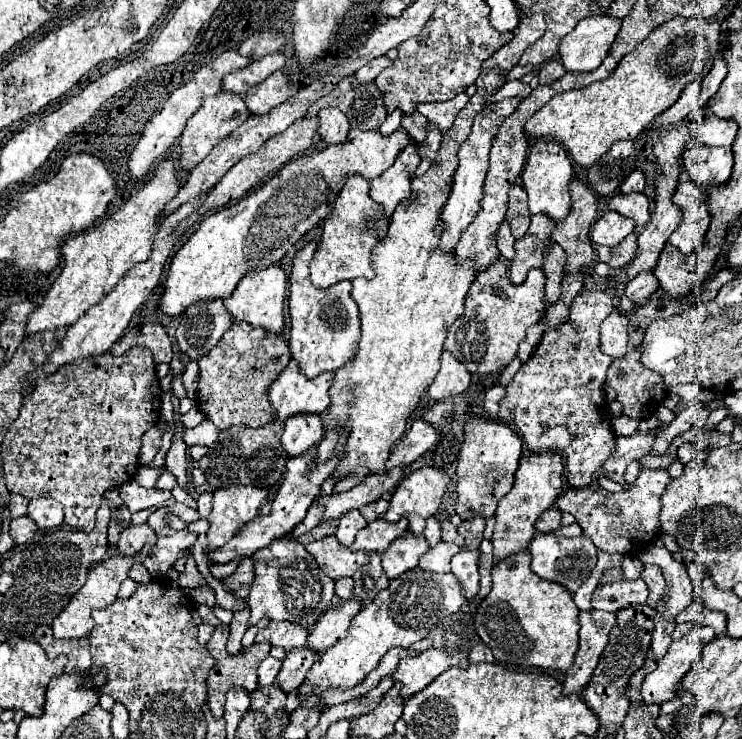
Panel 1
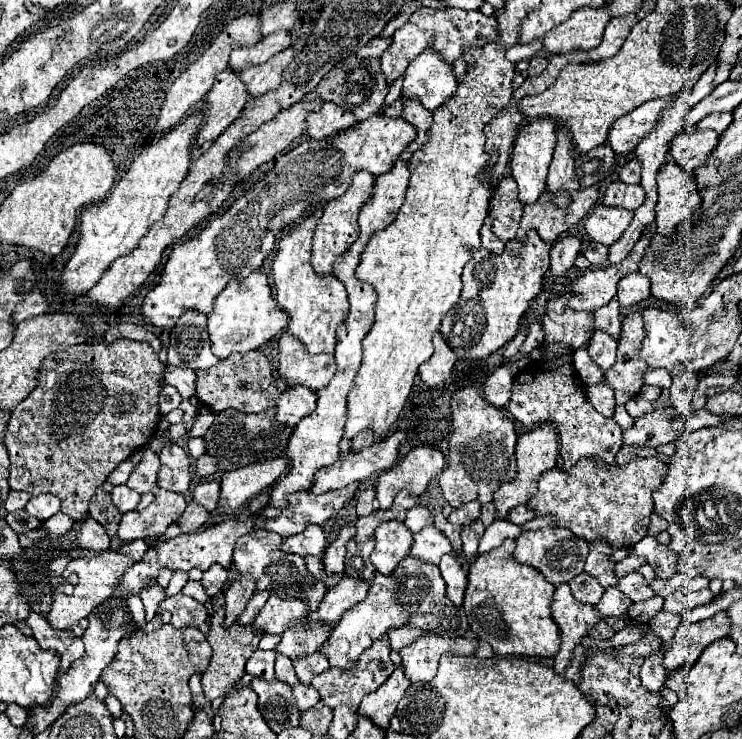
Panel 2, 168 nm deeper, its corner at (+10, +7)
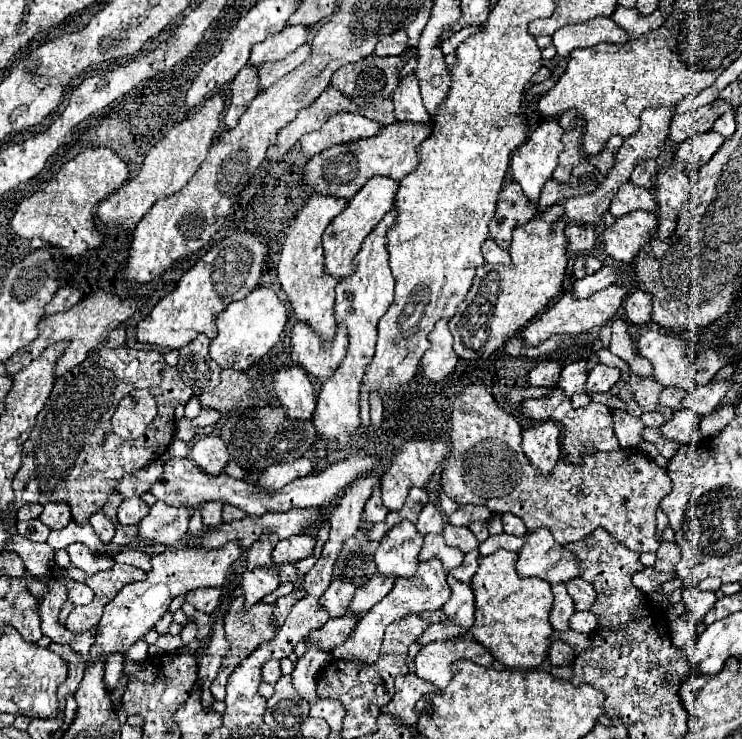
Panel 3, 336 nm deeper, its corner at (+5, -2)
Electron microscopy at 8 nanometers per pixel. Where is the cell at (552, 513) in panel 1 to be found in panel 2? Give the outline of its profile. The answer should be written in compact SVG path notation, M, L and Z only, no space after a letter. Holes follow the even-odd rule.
M517 505L513 511L509 511L507 521L515 523L515 525L523 525L525 521L529 521L529 519L533 519L533 517L535 517L535 513L533 513L527 505Z

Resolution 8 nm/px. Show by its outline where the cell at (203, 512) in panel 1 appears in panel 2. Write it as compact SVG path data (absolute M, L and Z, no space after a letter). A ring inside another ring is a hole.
M209 481L209 483L199 483L195 487L195 491L191 493L193 501L201 503L207 511L215 511L217 509L217 499L219 499L219 483L217 481Z

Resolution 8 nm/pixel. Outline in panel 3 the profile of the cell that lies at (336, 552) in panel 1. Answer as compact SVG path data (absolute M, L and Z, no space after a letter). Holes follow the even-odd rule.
M308 534L302 536L292 536L286 540L280 540L272 552L272 558L276 564L282 562L298 562L300 558L308 558L314 554L316 540Z

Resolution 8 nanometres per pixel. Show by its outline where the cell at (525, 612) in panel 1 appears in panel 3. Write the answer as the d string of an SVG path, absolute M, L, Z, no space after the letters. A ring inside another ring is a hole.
M502 548L490 556L480 556L480 566L470 582L476 596L476 614L470 632L504 666L530 670L546 660L552 644L554 628L548 622L552 590L544 580L520 578L514 570L514 560L516 554Z

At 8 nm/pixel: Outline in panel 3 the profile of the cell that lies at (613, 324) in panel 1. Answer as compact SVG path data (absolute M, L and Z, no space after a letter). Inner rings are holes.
M596 364L592 368L592 372L588 374L588 382L586 382L586 392L594 394L594 392L608 392L620 378L620 370L618 368L610 368L606 364Z

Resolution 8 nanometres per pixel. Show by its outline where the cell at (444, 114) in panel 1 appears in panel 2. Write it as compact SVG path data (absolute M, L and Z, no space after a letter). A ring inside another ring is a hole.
M425 49L415 57L405 71L402 95L419 99L429 111L443 105L457 89L457 77L453 67L439 57L437 51Z

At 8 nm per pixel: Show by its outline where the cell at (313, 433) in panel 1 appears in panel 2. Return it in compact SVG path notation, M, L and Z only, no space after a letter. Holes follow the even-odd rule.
M287 387L277 399L277 421L295 427L303 417L313 413L317 395L309 387Z

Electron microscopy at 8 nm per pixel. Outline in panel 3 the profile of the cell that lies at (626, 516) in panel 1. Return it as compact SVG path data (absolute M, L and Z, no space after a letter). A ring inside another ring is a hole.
M468 386L456 400L452 412L452 438L448 444L448 456L444 460L442 470L442 490L448 498L464 504L482 504L492 512L506 514L512 512L520 516L528 528L534 532L538 528L548 528L558 544L580 542L590 536L596 528L604 528L612 534L620 544L634 552L656 552L660 542L656 538L656 510L660 500L670 494L672 482L664 468L658 468L654 460L642 456L638 448L618 450L618 452L594 452L586 454L580 466L572 466L566 460L560 460L550 476L542 476L534 472L528 458L520 448L522 428L518 420L502 410L492 394L484 386Z

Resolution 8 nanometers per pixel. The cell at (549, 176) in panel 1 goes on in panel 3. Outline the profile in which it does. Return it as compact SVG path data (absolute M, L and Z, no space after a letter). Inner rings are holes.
M548 120L540 124L512 156L512 176L530 202L538 202L542 186L552 178L558 154L564 148L562 134L560 124Z

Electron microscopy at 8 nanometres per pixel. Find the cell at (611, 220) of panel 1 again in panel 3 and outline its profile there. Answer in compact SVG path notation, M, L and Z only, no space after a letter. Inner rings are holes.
M630 212L626 216L620 216L614 220L612 226L606 226L604 232L602 232L602 238L604 238L604 250L610 258L618 260L618 262L632 262L634 256L640 252L640 250L648 250L648 242L652 238L652 232L656 228L658 220L656 220L656 214L654 212Z

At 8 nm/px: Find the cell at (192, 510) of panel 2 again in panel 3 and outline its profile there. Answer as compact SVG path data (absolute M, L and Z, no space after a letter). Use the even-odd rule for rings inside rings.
M204 502L200 506L200 512L206 530L214 530L222 524L222 502Z

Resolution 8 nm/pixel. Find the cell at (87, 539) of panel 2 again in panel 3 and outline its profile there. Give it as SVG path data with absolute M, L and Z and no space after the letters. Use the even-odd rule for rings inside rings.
M131 549L126 552L118 552L114 554L116 563L132 564L136 568L142 568L144 572L150 570L150 556L142 550Z

